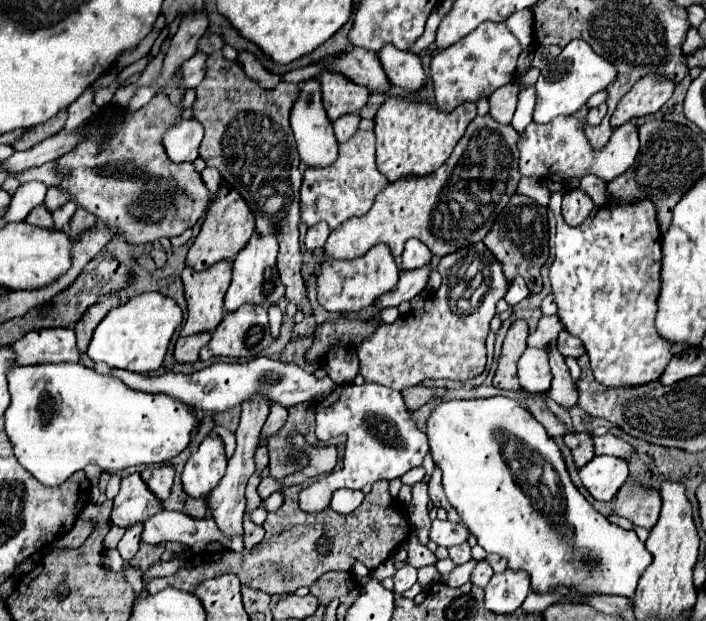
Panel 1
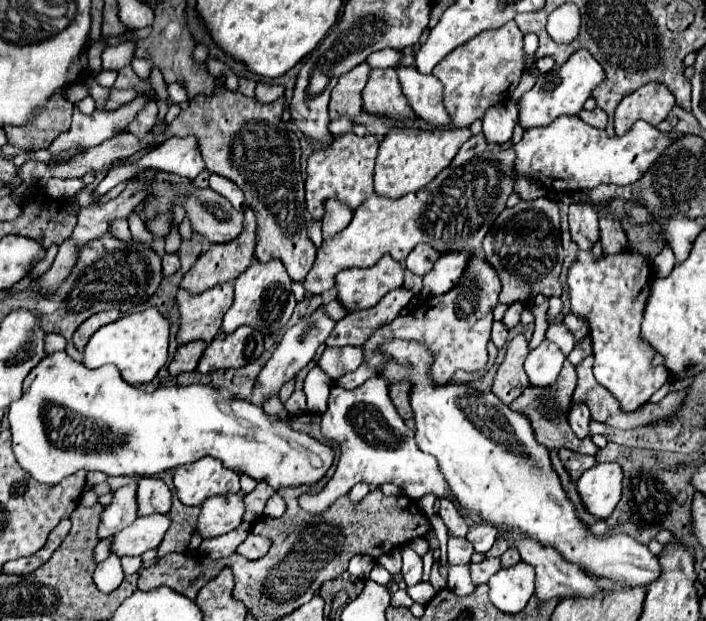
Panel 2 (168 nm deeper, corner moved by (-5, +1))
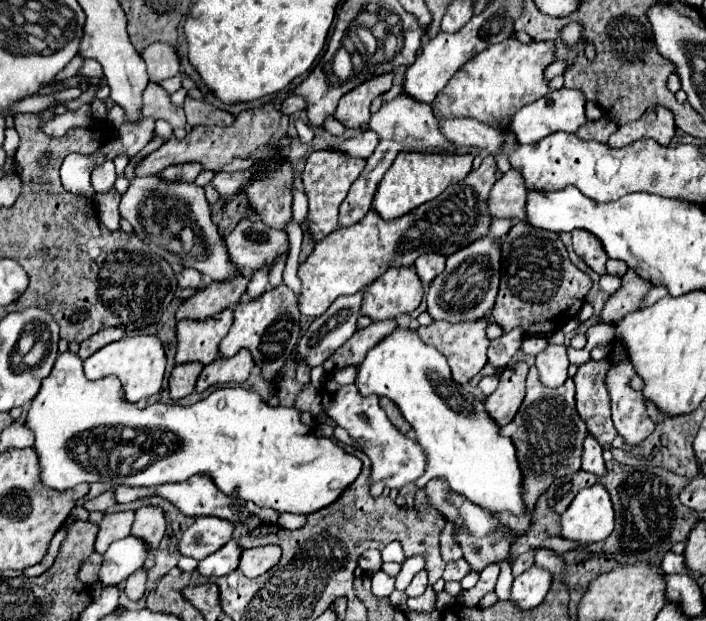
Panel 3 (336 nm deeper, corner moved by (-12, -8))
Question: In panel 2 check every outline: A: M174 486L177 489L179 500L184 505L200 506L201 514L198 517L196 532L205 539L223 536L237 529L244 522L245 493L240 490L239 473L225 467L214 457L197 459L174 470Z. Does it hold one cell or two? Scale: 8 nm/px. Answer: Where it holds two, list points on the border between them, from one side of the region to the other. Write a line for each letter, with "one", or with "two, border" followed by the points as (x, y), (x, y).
A: two, border (240, 490), (210, 496), (200, 506)

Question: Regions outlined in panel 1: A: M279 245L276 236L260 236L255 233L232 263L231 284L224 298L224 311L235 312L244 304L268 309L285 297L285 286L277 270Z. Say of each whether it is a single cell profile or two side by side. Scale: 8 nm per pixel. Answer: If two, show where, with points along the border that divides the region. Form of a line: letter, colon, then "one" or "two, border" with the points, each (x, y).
A: one

